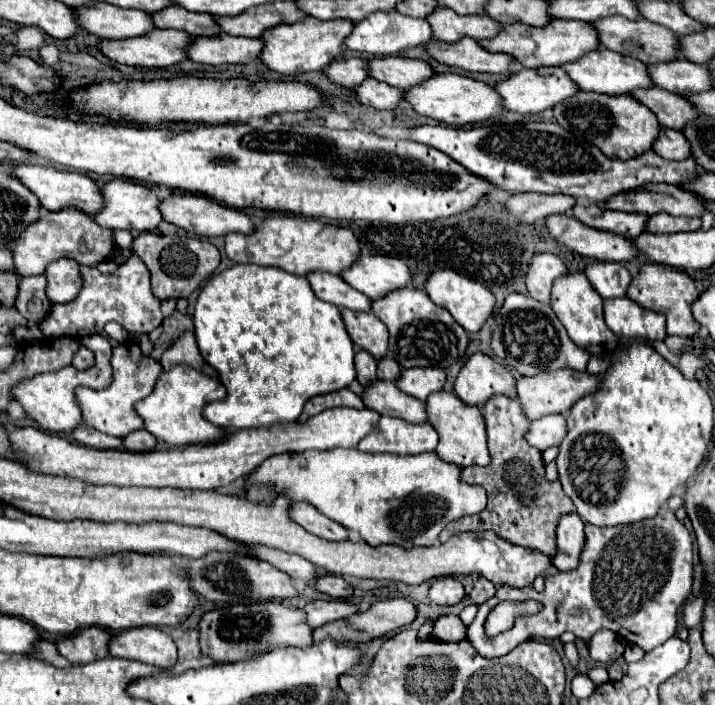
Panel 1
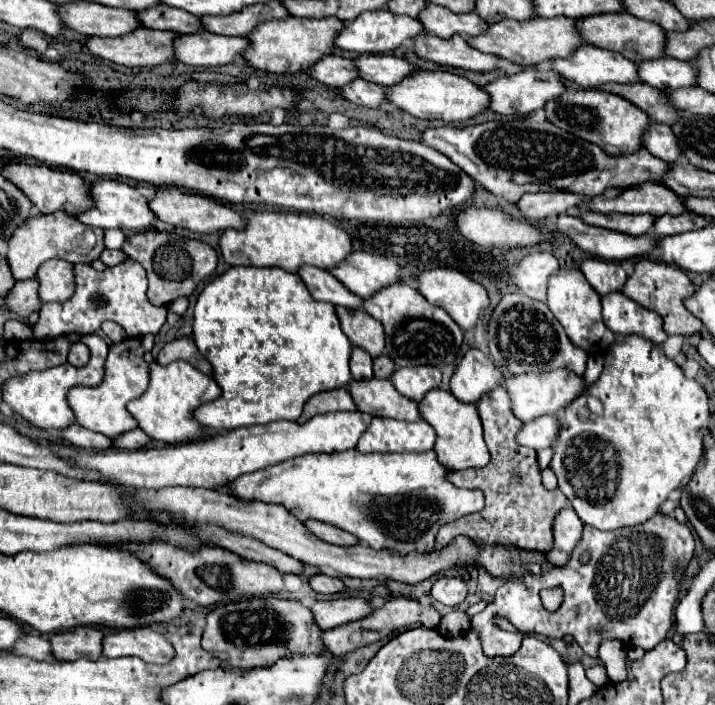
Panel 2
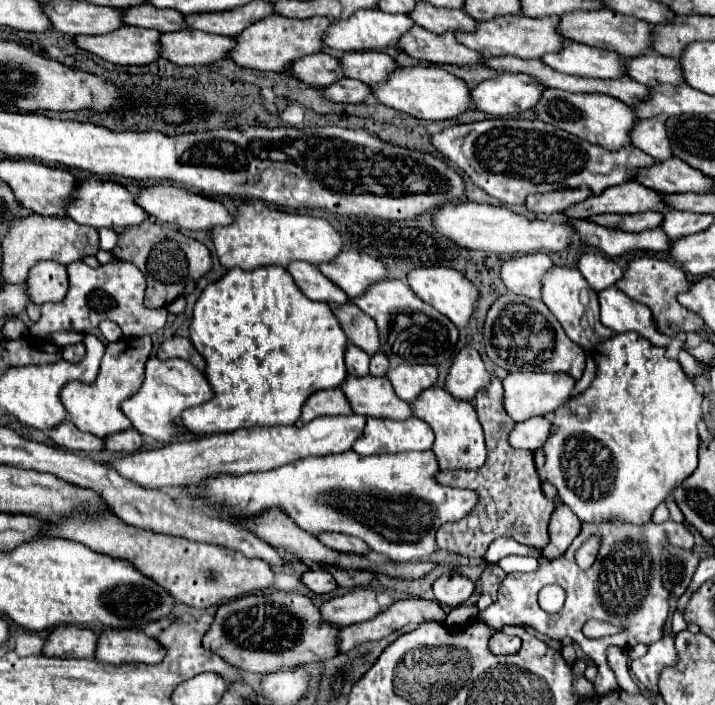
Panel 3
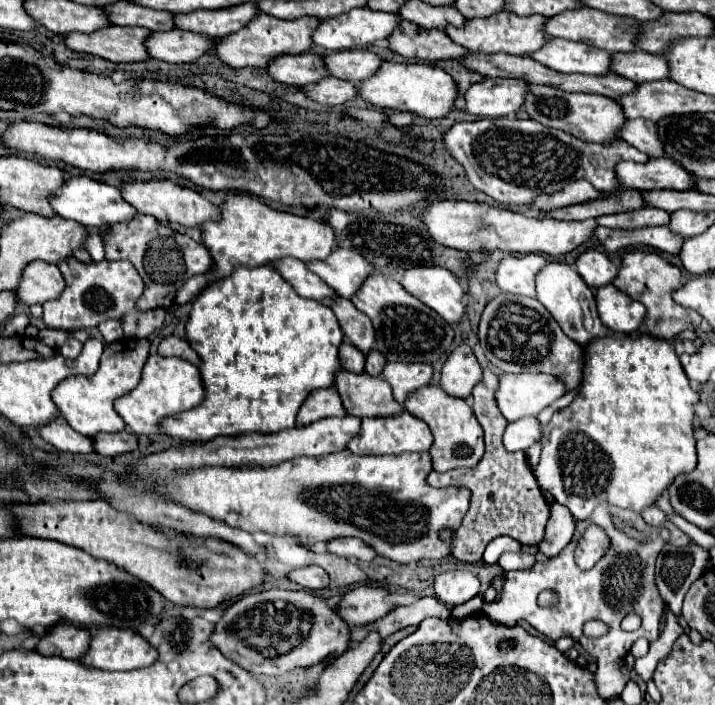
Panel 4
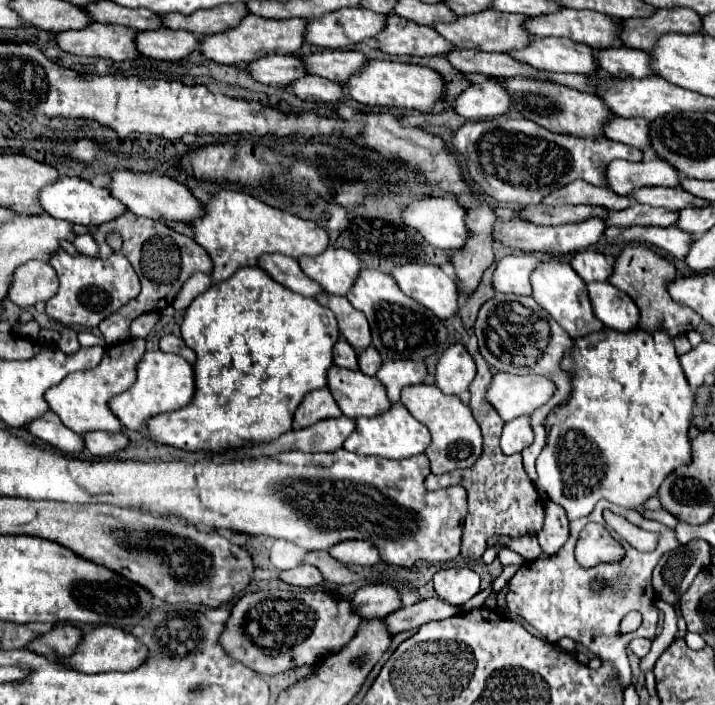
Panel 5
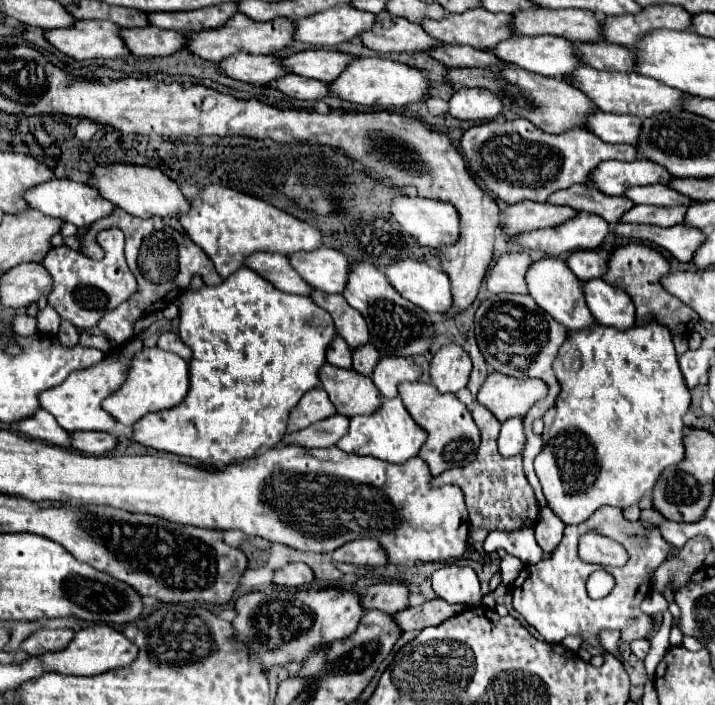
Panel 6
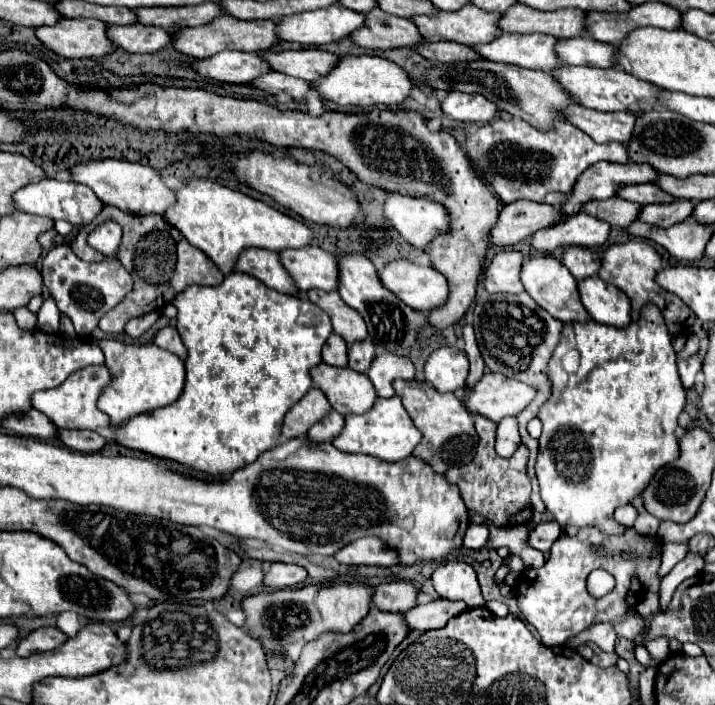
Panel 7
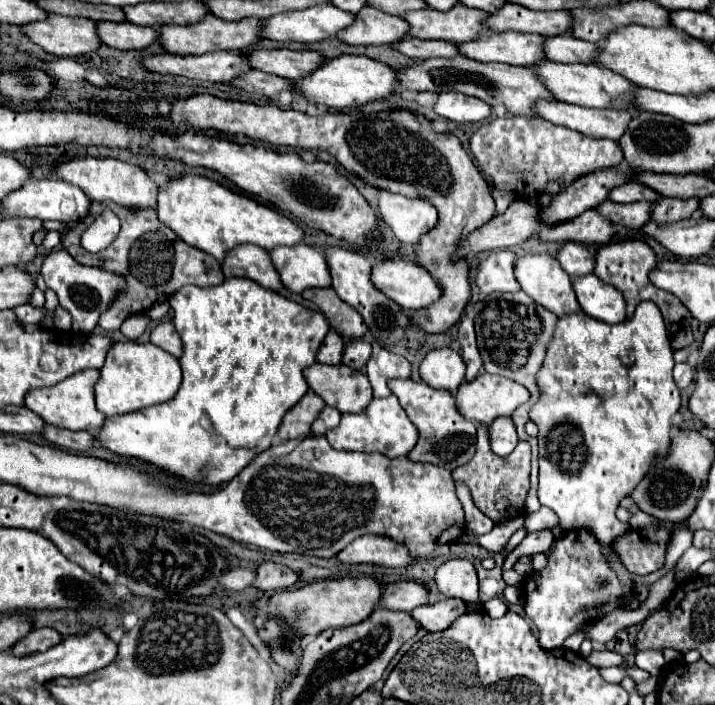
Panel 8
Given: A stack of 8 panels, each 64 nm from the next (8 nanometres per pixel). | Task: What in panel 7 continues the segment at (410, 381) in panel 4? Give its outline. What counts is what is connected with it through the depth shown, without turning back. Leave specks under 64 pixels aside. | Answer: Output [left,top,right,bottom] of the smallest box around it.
[366,352,414,398]

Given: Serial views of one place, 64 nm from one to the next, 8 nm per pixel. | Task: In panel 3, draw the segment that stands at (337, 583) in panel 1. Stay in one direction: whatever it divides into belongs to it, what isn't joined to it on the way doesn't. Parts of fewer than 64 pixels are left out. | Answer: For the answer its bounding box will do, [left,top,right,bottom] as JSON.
[300,570,336,594]

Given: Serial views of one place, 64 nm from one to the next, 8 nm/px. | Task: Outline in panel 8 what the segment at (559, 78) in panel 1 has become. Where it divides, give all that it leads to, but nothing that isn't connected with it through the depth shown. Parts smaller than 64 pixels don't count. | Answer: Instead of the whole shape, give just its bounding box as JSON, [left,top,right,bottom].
[434,92,490,124]

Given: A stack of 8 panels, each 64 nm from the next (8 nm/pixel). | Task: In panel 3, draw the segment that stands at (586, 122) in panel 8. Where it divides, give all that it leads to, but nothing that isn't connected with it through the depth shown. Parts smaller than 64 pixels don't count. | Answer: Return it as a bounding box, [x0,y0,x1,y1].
[630,118,672,160]

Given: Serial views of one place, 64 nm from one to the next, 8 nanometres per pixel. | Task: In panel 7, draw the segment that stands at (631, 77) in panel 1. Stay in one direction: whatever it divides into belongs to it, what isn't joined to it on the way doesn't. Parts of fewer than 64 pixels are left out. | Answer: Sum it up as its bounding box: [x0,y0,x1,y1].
[472,34,560,72]

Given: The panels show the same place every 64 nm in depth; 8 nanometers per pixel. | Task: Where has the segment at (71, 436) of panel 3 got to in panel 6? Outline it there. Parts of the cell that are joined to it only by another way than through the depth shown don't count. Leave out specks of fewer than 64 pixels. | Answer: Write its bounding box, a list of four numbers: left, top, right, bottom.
[16,410,70,448]

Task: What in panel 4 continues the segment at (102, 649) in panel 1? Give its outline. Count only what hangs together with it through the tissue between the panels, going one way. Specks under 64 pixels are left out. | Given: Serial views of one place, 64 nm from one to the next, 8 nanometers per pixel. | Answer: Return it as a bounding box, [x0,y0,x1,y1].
[36,624,90,660]

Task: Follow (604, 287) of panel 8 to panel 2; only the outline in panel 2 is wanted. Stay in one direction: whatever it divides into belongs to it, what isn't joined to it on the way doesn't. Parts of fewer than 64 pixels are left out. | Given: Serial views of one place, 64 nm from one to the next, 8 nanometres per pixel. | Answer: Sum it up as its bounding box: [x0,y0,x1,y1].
[602,292,668,344]

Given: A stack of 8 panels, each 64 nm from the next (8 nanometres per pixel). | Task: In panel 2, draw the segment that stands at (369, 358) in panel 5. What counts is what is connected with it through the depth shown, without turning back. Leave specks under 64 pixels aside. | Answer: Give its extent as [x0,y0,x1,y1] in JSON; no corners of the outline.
[374,354,394,378]

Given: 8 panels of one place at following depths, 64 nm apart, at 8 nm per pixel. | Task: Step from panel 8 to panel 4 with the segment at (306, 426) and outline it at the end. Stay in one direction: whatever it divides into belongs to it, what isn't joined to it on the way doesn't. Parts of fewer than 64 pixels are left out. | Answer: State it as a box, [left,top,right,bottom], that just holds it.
[296,388,346,426]

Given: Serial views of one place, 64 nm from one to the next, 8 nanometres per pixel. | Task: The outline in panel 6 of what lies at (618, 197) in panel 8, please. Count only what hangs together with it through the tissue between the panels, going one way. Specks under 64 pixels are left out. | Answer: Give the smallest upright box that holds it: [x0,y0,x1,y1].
[624,184,694,206]

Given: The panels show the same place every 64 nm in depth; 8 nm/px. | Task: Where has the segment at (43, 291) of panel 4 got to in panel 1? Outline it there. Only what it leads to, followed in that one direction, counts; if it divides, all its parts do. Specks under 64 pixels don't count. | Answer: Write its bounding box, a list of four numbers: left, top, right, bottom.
[44,260,80,302]

